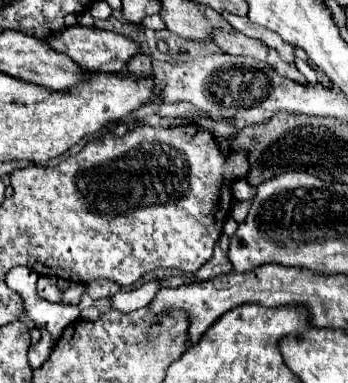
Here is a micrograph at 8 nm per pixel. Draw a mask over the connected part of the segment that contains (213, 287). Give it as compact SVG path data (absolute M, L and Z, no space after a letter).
M258 268L250 270L250 272L228 272L216 278L210 278L206 282L196 282L196 284L186 284L186 286L178 286L178 288L162 288L156 298L152 300L152 312L160 314L162 308L182 308L188 312L190 316L190 344L196 344L200 340L200 336L206 332L208 326L212 326L224 312L232 310L234 306L246 304L246 302L254 302L254 298L258 298L258 294L254 294L254 284L258 290Z

